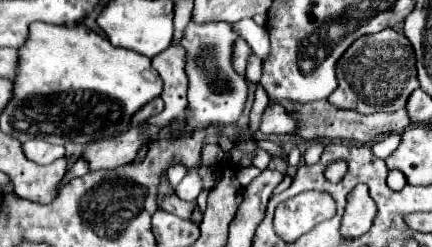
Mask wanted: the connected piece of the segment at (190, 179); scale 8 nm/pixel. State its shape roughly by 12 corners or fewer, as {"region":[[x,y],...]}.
{"region":[[189,170],[177,186],[177,196],[197,200],[203,190],[197,170]]}

